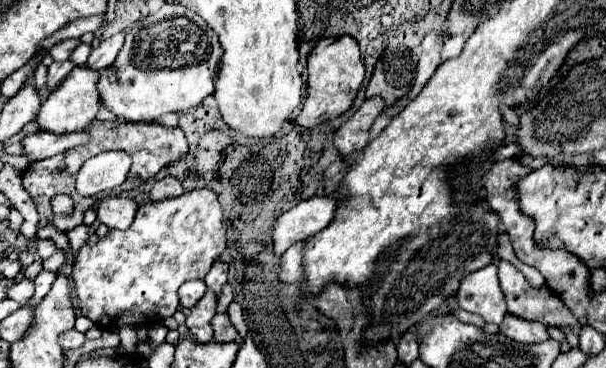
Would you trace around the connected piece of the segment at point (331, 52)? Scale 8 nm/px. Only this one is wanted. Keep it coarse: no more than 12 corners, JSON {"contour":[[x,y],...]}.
{"contour":[[342,35],[308,55],[296,123],[350,109],[364,79],[358,43]]}

